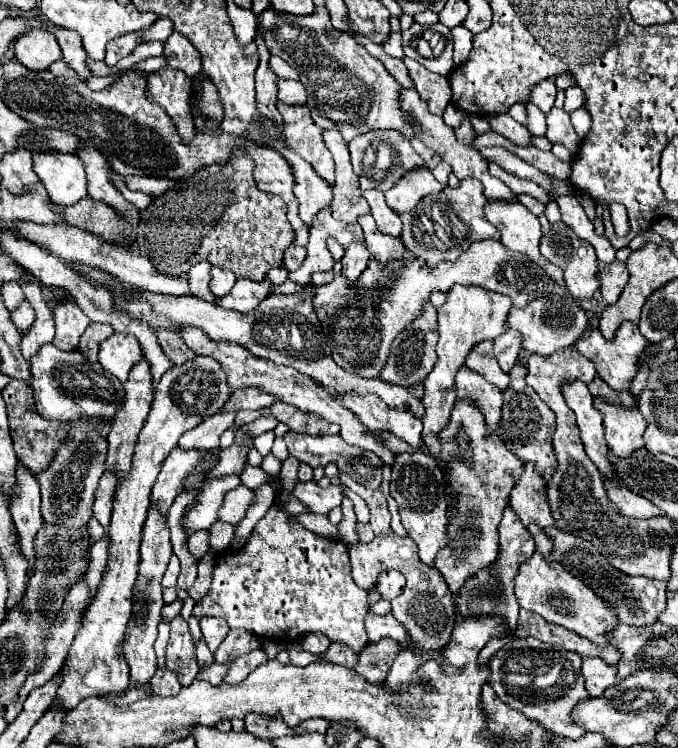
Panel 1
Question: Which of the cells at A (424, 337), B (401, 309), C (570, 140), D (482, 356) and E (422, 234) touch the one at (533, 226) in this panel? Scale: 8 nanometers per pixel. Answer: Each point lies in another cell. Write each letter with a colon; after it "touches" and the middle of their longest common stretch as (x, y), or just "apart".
A: apart
B: touches (531, 260)
C: apart
D: apart
E: touches (489, 220)

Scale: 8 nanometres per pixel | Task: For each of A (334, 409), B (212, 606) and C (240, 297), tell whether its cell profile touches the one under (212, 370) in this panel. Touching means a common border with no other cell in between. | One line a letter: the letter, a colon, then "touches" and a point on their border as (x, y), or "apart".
A: touches (220, 368)
B: apart
C: apart

